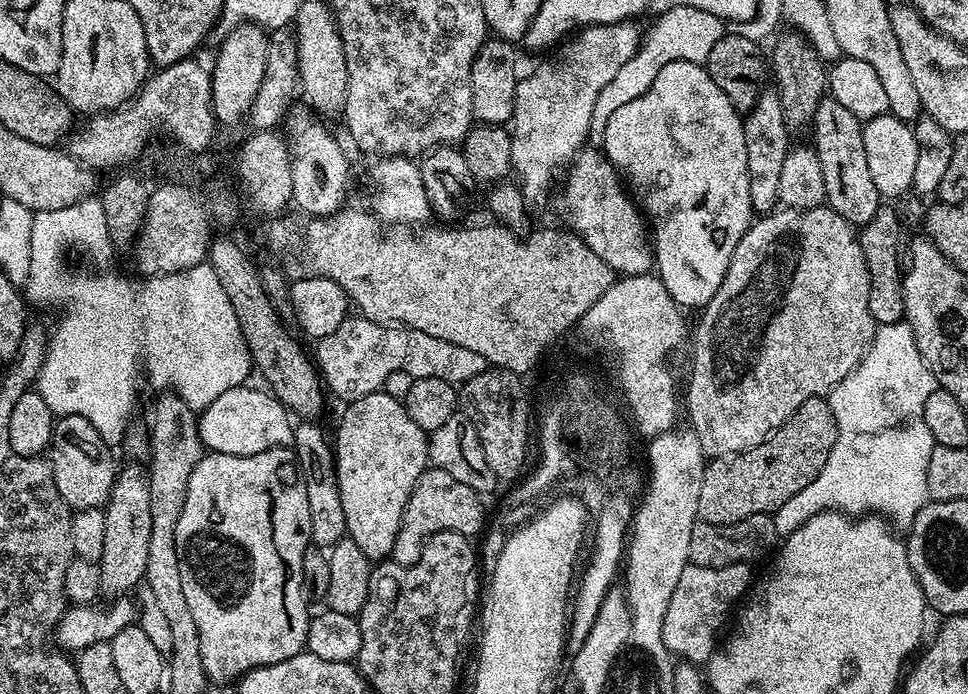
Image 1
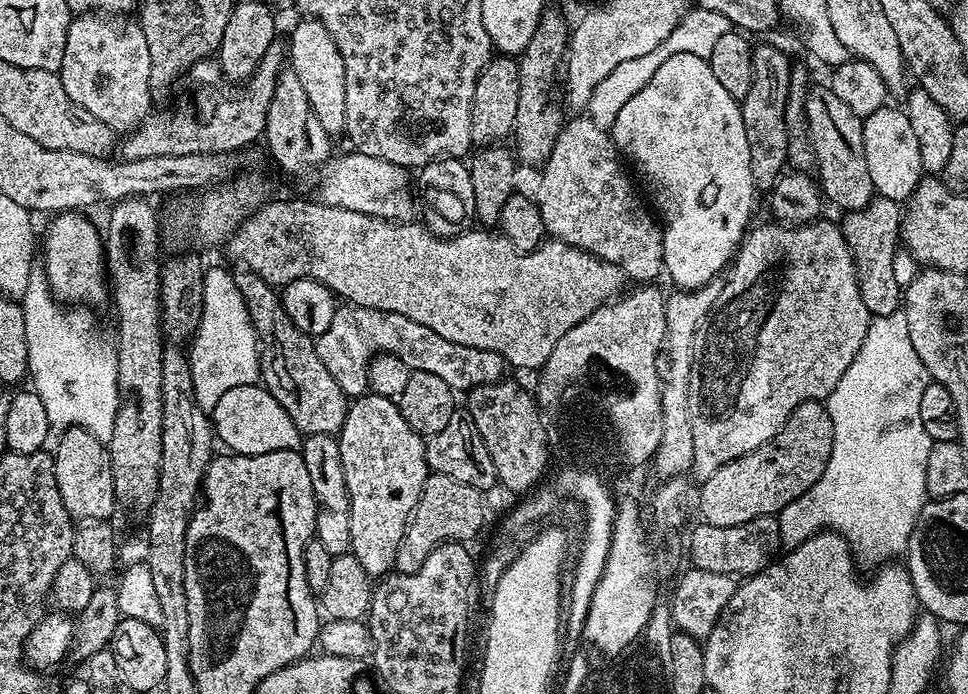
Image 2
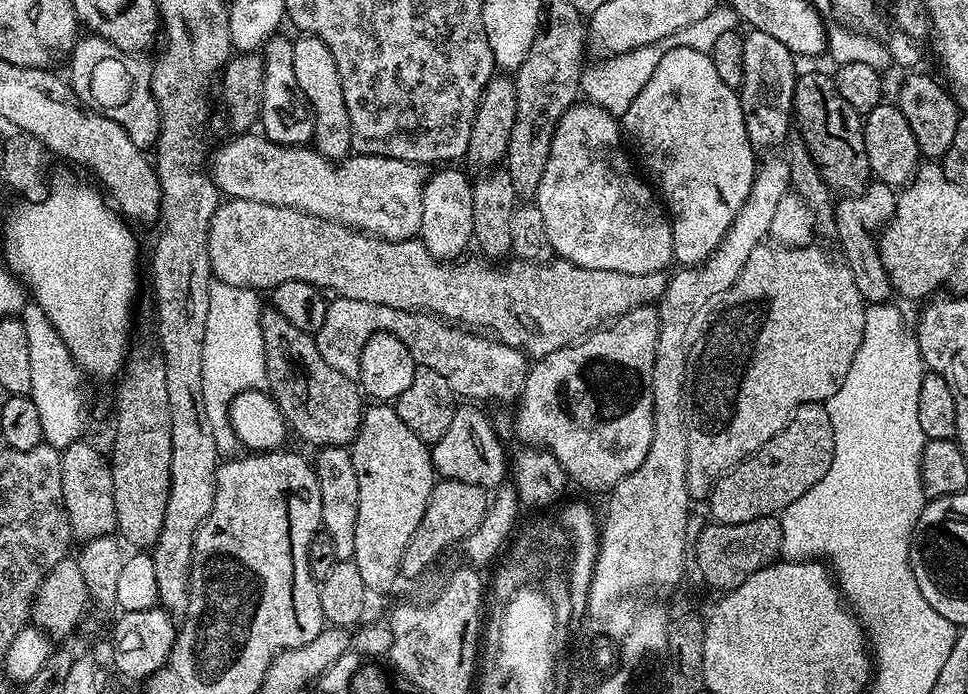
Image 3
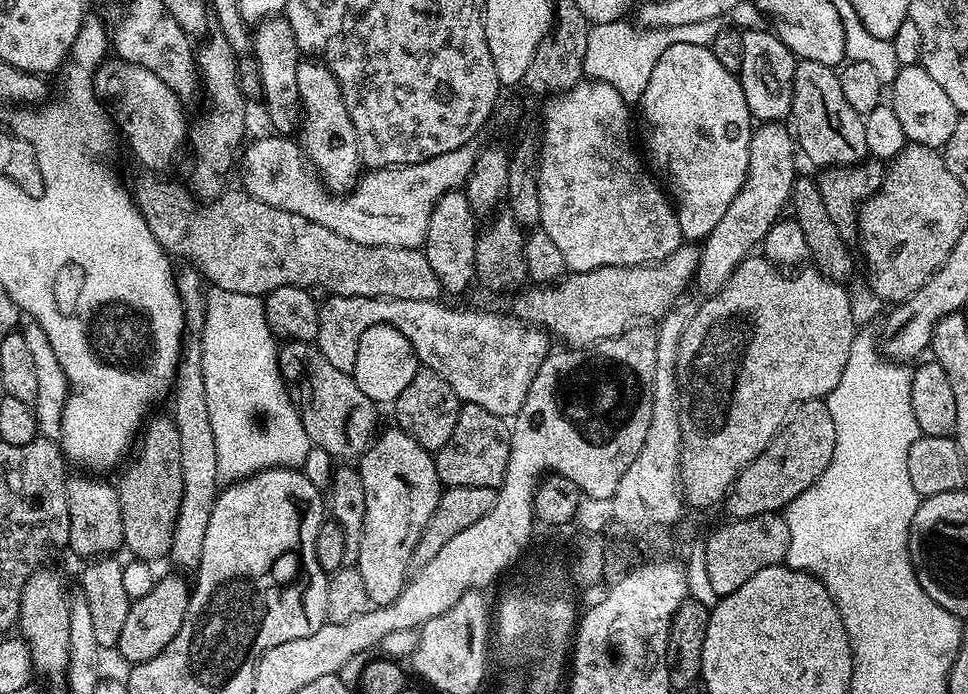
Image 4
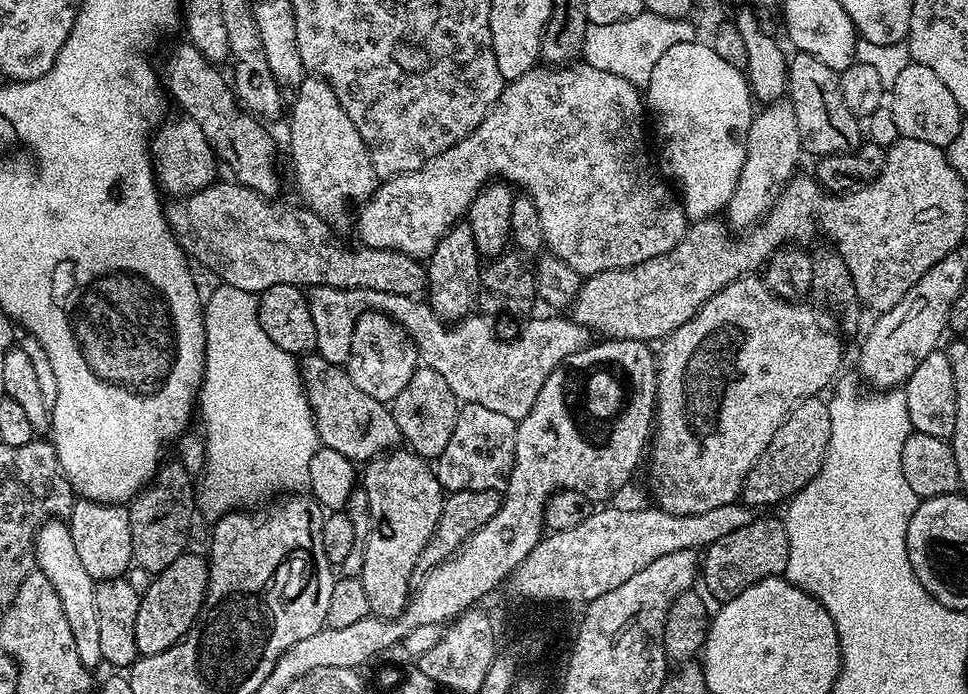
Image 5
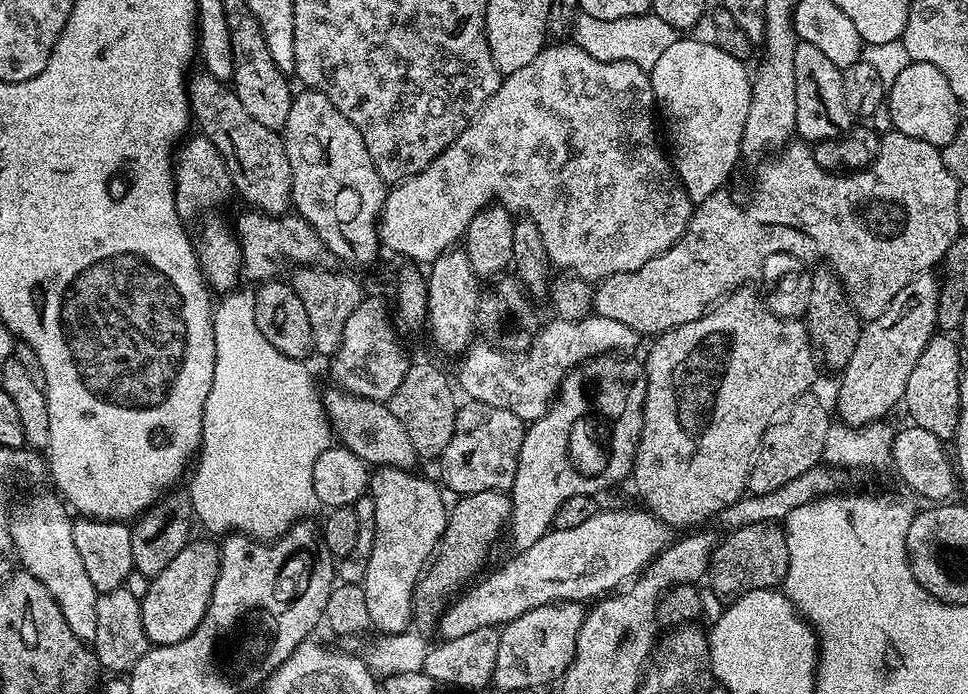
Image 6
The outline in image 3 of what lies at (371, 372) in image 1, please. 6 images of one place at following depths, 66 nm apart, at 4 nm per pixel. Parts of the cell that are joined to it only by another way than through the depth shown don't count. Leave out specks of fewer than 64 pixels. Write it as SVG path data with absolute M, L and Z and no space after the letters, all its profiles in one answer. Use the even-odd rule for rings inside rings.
M336 296L329 299L326 319L322 321L322 326L314 335L318 354L322 354L322 358L326 358L326 363L334 366L334 370L338 370L338 374L346 374L346 378L359 381L359 360L362 358L363 348L366 346L367 340L376 332L388 332L397 336L409 348L410 354L419 367L438 370L438 374L442 374L442 378L446 378L446 382L450 382L457 397L468 402L515 401L519 397L520 391L523 390L528 377L530 360L519 348L506 346L501 340L497 340L491 335L481 334L479 331L469 330L463 326L453 326L449 321L442 320L438 316L398 310L394 306L378 306L374 302L358 302L358 298Z

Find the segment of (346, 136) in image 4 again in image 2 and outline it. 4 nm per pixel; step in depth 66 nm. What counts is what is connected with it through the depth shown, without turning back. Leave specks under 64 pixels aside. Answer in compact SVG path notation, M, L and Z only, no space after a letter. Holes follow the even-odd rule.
M300 18L292 28L292 37L286 40L286 60L298 76L313 107L314 115L328 133L340 134L346 126L346 66L342 66L342 54L330 38L330 30L320 20Z

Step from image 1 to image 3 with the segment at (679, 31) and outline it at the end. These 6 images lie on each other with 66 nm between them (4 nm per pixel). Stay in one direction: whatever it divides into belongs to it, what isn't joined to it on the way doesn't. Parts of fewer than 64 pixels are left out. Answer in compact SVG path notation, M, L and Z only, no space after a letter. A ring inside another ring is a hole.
M717 6L714 10L710 10L710 14L706 14L706 18L698 18L698 22L686 26L670 38L659 40L657 44L647 44L629 52L623 52L617 56L609 56L603 61L605 64L596 64L593 68L591 65L580 78L581 93L591 103L604 108L611 116L623 118L626 110L630 110L630 102L634 102L634 98L638 98L639 92L642 91L642 86L650 82L650 74L654 74L658 62L662 62L662 54L666 54L672 48L693 48L699 52L711 53L715 40L721 34L737 31L737 28L736 11L727 6Z

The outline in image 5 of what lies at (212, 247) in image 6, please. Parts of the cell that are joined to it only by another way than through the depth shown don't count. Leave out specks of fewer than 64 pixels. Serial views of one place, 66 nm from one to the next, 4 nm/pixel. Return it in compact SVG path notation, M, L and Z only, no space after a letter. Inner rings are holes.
M183 114L177 115L177 117L177 120L172 120L172 118L165 119L164 123L153 131L150 137L150 151L152 153L152 167L159 187L163 191L165 188L170 194L169 197L186 198L191 192L197 192L217 183L216 164L218 168L218 157L216 151L210 146L206 134L202 134L202 126L198 126L198 122L194 122L189 116Z

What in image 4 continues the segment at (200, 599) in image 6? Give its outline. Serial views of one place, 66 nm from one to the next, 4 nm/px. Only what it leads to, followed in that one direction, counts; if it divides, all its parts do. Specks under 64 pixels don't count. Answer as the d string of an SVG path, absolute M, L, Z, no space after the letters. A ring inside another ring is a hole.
M164 576L155 581L150 590L142 598L131 601L129 614L123 623L121 633L118 634L115 651L120 651L120 656L128 660L129 665L141 664L158 654L182 630L182 622L186 618L188 598L190 595L189 581L184 581L180 576Z

